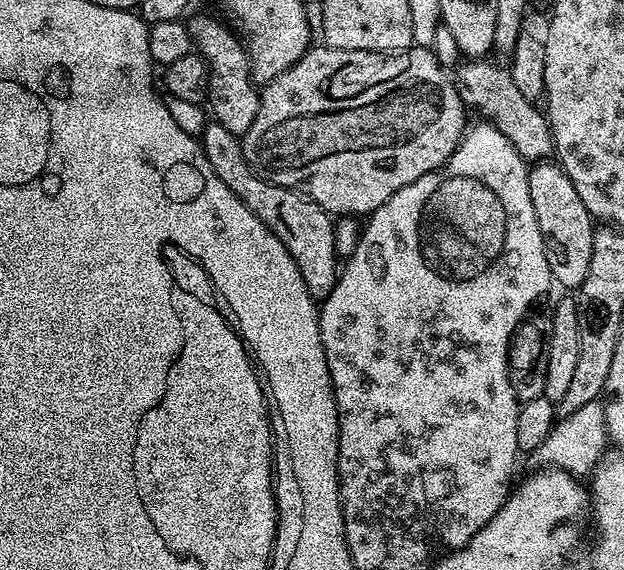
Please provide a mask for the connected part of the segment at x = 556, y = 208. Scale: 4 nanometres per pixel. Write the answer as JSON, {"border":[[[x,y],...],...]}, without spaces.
{"border":[[[540,160],[529,169],[530,204],[534,204],[534,216],[538,216],[538,228],[542,232],[542,240],[546,248],[546,264],[550,264],[550,272],[557,283],[571,288],[579,288],[582,280],[586,280],[586,272],[590,272],[590,252],[592,251],[592,232],[594,219],[586,212],[586,204],[578,197],[578,188],[566,176],[559,164],[552,160]]]}

